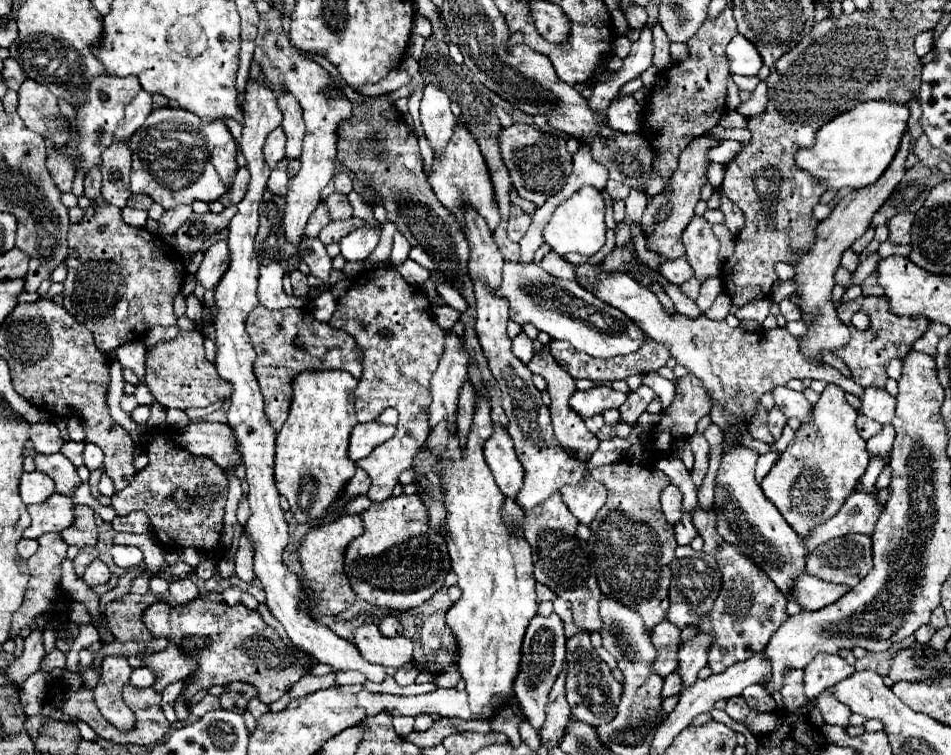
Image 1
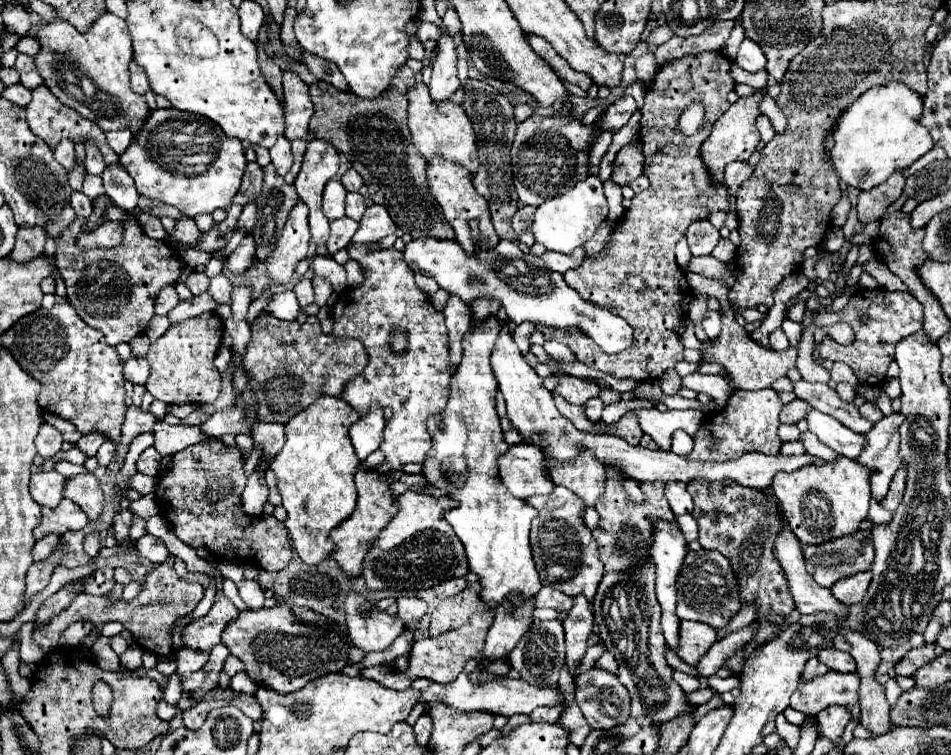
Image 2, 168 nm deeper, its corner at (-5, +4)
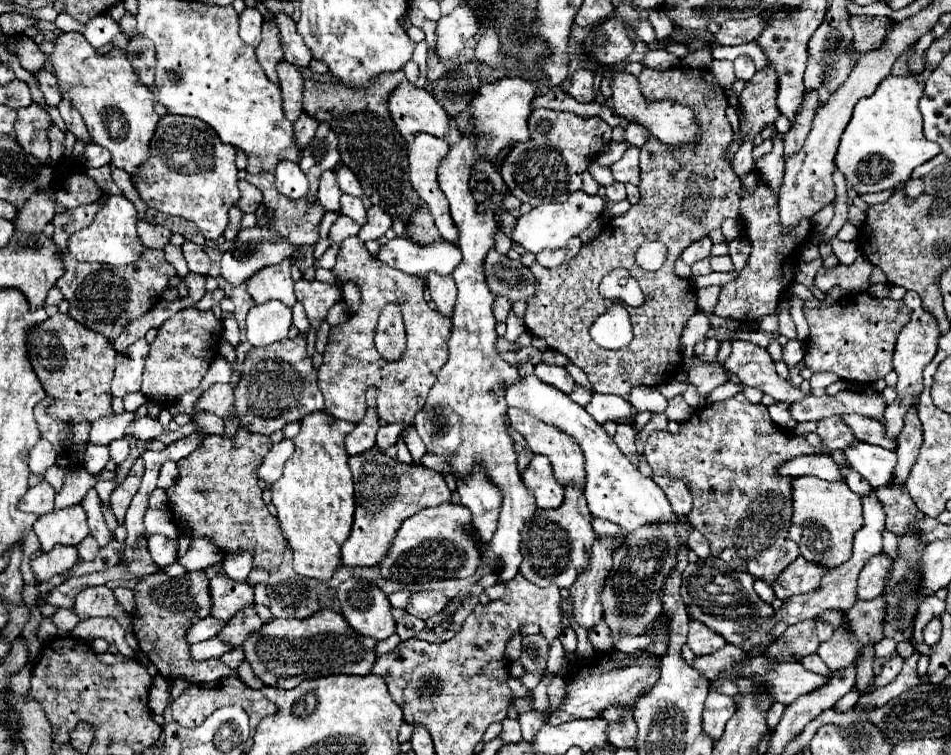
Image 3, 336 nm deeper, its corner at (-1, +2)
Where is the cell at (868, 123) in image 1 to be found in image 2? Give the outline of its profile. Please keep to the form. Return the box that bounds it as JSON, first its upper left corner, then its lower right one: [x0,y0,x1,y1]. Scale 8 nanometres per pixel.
[830,85,934,191]

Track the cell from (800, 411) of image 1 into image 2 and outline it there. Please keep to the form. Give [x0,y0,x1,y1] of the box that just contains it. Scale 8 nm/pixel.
[806,407,864,459]

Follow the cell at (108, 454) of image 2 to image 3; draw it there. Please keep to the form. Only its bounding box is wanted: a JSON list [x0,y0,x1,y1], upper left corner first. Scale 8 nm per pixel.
[110,439,130,465]

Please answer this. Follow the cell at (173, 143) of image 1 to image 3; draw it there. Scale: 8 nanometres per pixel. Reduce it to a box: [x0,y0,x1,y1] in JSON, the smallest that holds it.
[134,115,240,239]

